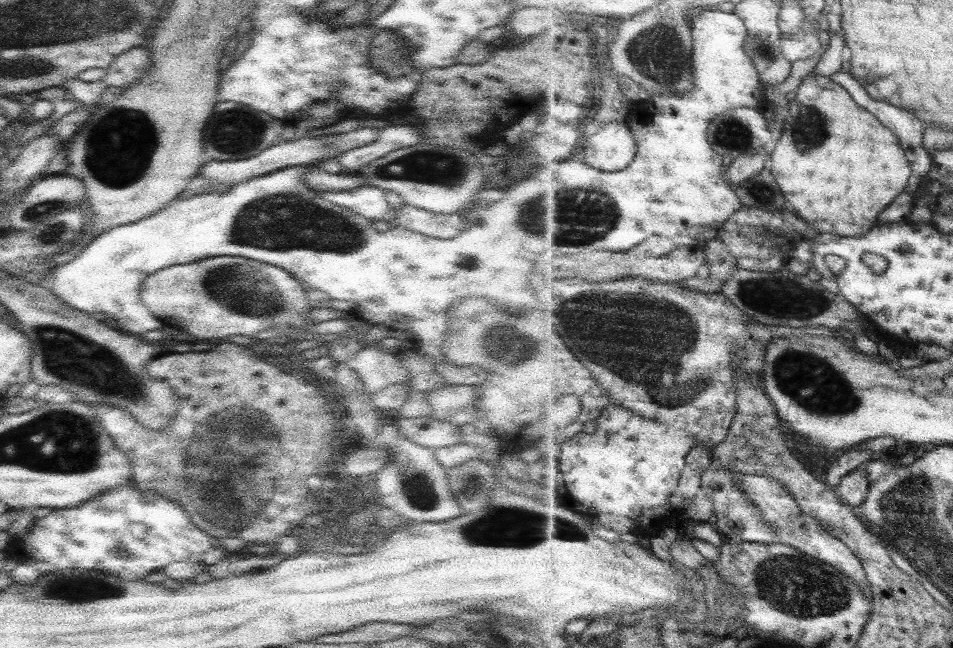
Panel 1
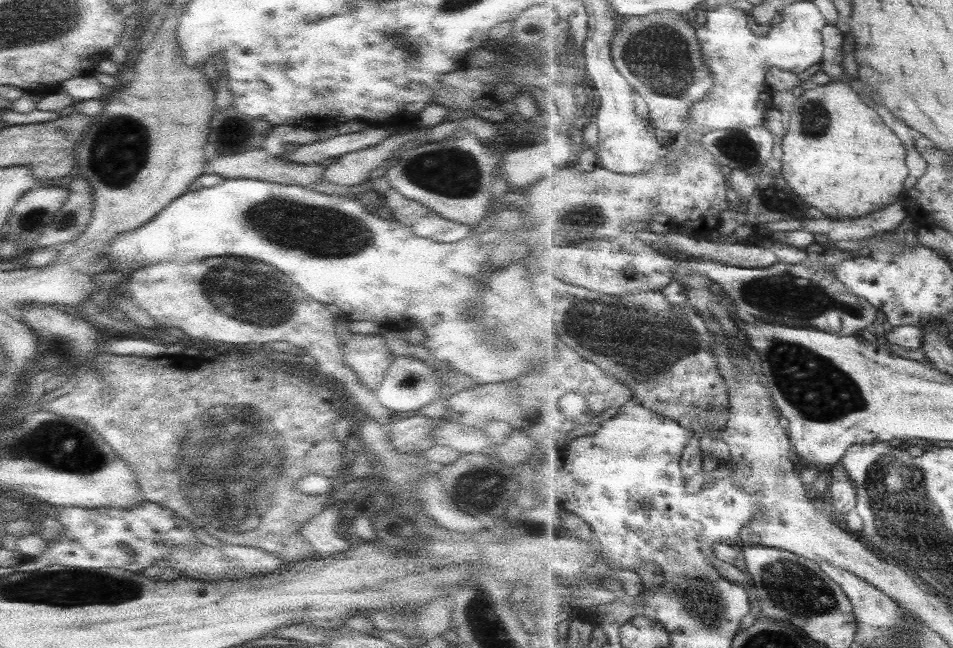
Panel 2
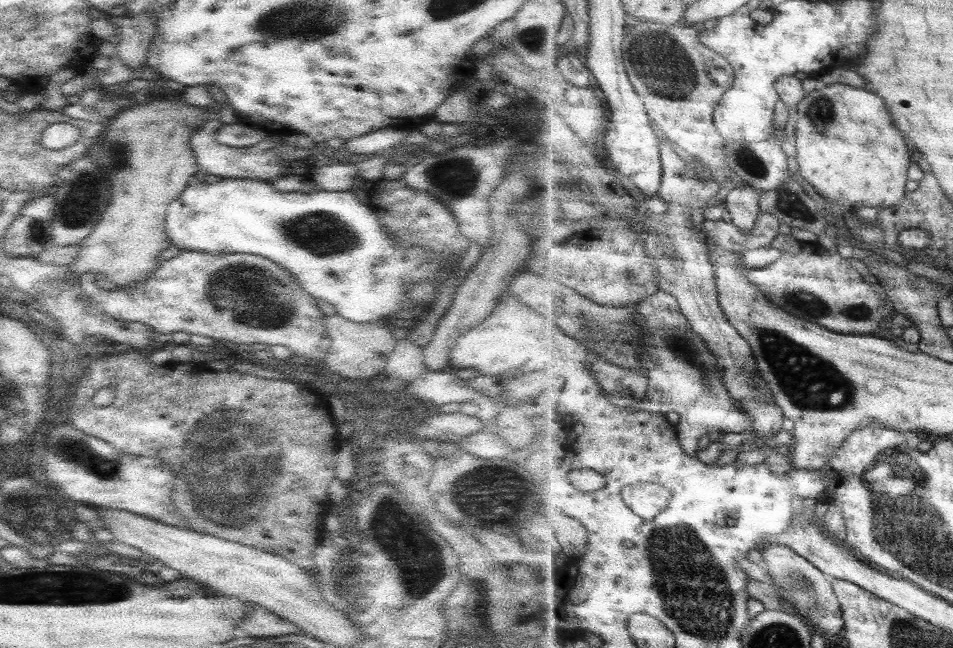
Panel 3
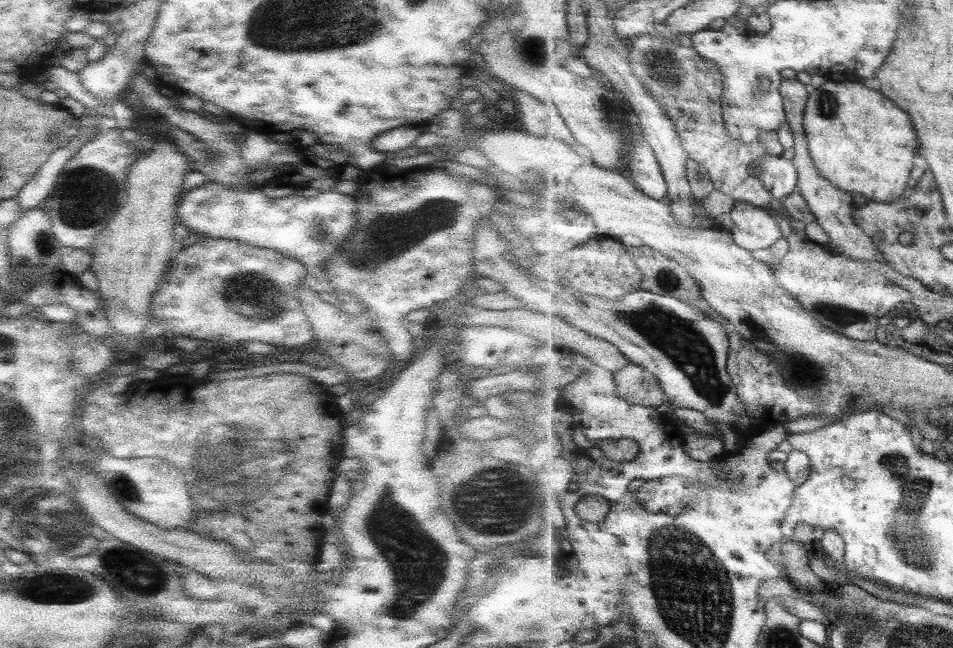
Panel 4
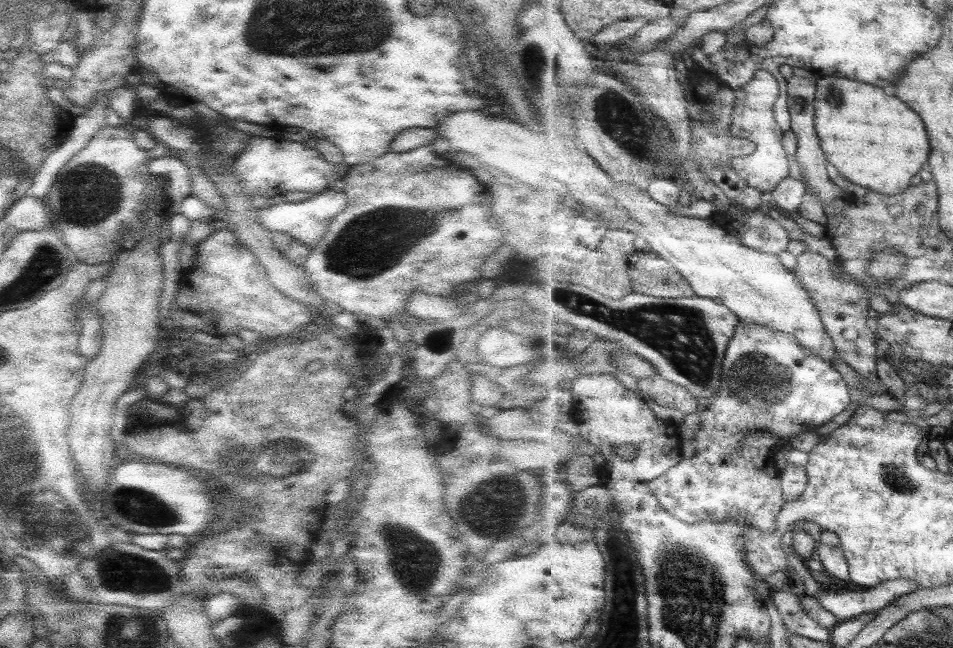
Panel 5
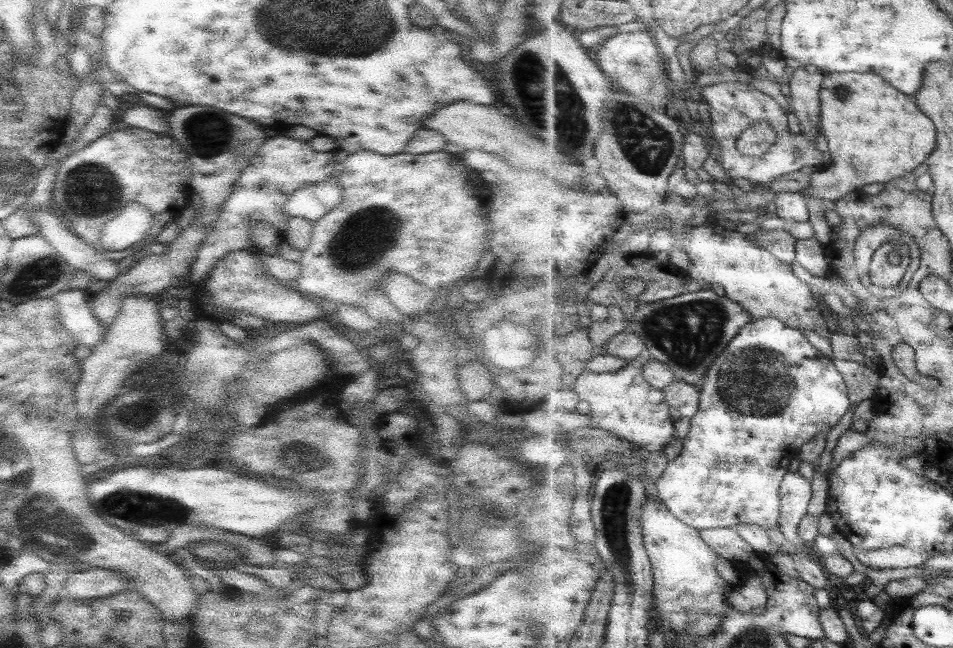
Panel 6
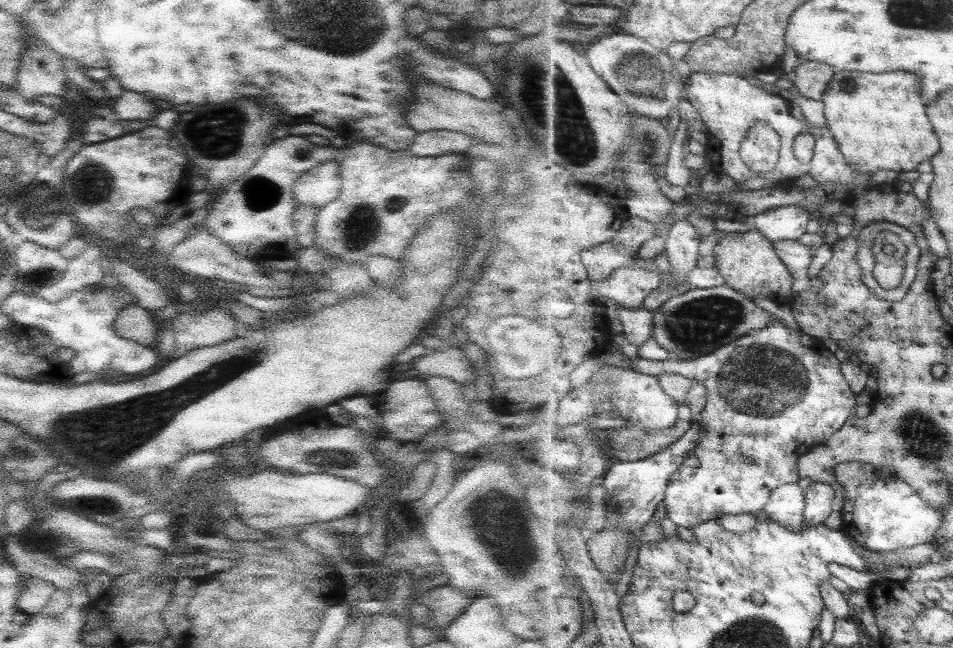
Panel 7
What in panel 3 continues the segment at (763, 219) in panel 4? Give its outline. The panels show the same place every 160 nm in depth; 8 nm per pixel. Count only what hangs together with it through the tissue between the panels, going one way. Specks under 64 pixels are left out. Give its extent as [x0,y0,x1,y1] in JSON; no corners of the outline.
[724,185,761,233]

